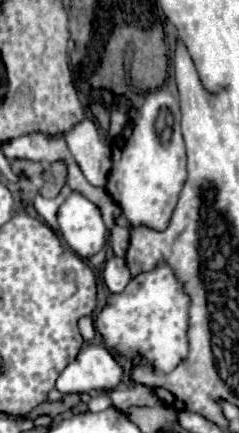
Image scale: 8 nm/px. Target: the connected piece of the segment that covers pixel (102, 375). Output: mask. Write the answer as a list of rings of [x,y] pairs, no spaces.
[[[88,344],[80,350],[78,358],[64,368],[56,380],[56,388],[62,394],[114,390],[122,382],[122,376],[124,368],[106,346]]]

